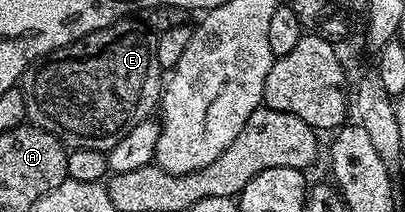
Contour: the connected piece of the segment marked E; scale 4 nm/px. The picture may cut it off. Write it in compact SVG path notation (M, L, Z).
M134 18L117 20L104 30L96 30L68 46L58 48L49 56L37 61L36 67L26 69L20 87L26 103L26 119L36 128L57 136L71 149L87 148L107 153L132 126L151 119L150 112L159 107L164 91L164 70L156 58L156 36Z

